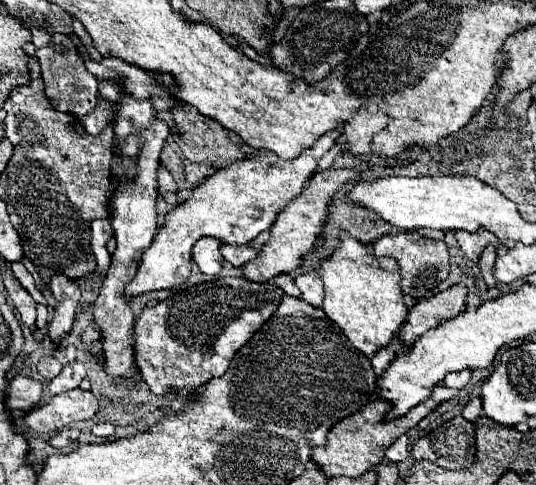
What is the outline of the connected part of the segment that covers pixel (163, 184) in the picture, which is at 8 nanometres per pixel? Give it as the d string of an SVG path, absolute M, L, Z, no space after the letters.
M160 164L160 168L158 168L158 192L164 196L164 200L166 202L170 202L172 206L176 206L178 202L176 202L176 192L178 192L178 186L176 186L176 182L174 182L174 178L172 178L172 174Z

